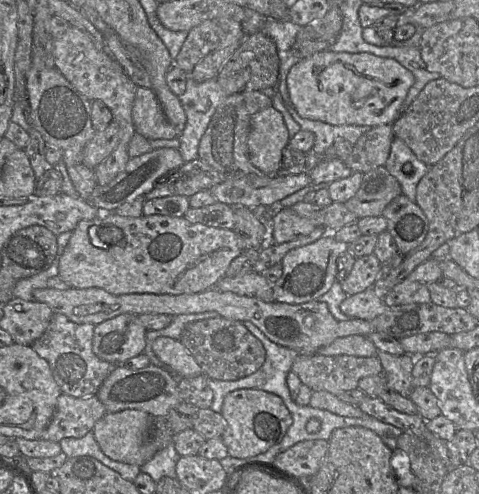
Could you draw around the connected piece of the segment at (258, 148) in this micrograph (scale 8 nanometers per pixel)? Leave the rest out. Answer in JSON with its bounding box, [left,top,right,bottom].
[247,106,289,177]

